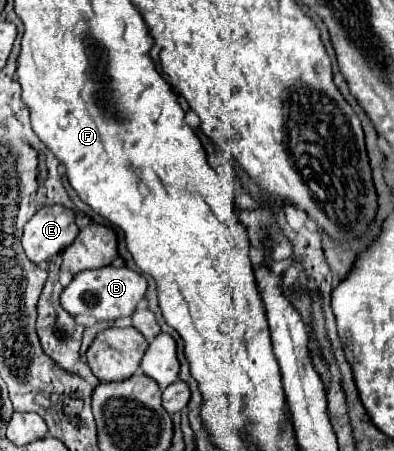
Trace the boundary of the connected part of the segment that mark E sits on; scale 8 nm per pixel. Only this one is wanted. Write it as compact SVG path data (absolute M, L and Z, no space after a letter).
M44 206L24 226L22 246L30 262L42 264L72 244L78 234L74 212L62 206Z

